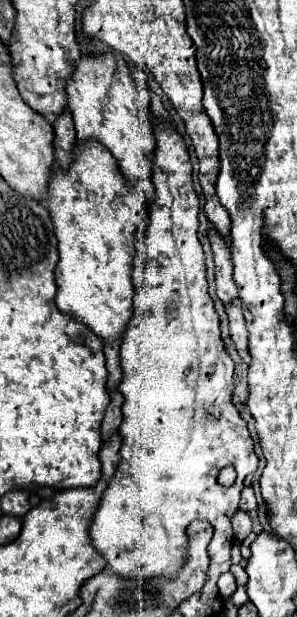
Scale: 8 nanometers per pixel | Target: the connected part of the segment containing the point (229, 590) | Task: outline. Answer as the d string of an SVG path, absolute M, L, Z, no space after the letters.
M227 572L227 574L223 574L219 578L219 592L221 592L223 598L229 598L235 592L235 588L237 588L237 582L235 582L235 578L233 578L231 572Z

